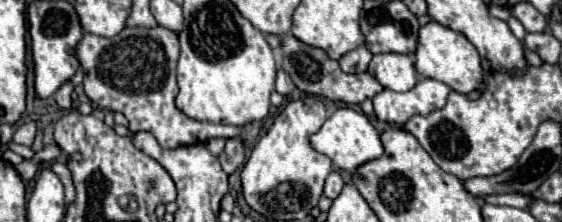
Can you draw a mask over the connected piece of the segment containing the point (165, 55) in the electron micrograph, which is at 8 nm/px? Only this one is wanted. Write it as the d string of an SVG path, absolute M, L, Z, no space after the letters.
M162 25L126 27L110 39L86 33L82 43L78 45L78 59L86 73L82 83L84 91L98 107L124 113L130 123L128 127L132 135L138 131L150 131L166 149L204 143L212 137L238 137L242 127L196 121L176 107L178 55L178 35Z

